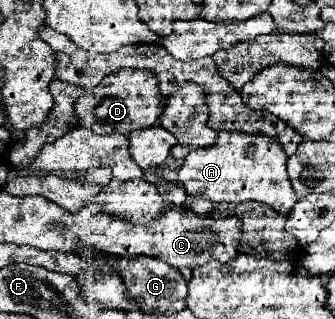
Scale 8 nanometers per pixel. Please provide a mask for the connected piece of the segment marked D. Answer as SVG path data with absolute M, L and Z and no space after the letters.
M132 68L106 76L94 90L88 90L76 102L80 124L90 128L94 134L120 132L128 136L130 130L138 130L142 126L152 126L154 122L158 122L162 110L164 102L160 102L158 80L154 78L154 74L150 70L132 70Z

